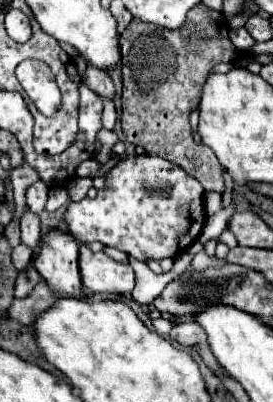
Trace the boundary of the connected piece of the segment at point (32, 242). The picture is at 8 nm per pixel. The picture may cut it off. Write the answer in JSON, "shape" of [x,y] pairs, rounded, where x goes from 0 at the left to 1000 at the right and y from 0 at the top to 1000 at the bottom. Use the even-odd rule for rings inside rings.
{"shape":[[[99,525],[77,535],[77,600],[106,614],[128,614],[150,590],[150,545],[136,530],[121,525]]]}

